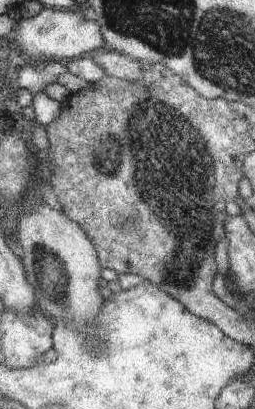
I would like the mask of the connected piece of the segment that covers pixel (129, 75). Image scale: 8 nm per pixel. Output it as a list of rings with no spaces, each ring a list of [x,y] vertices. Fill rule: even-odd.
[[[113,49],[98,50],[91,54],[93,61],[111,78],[136,82],[141,79],[142,69],[136,60]]]

